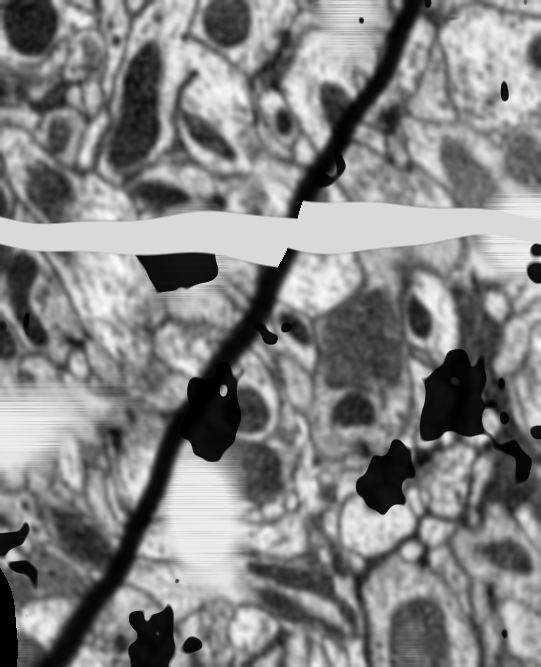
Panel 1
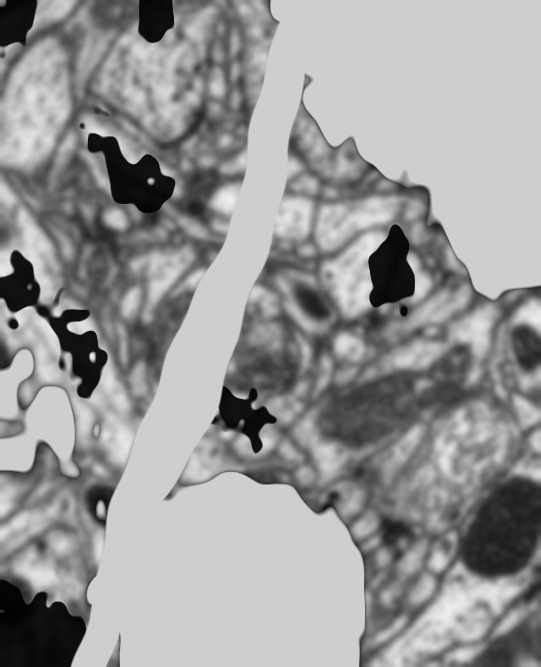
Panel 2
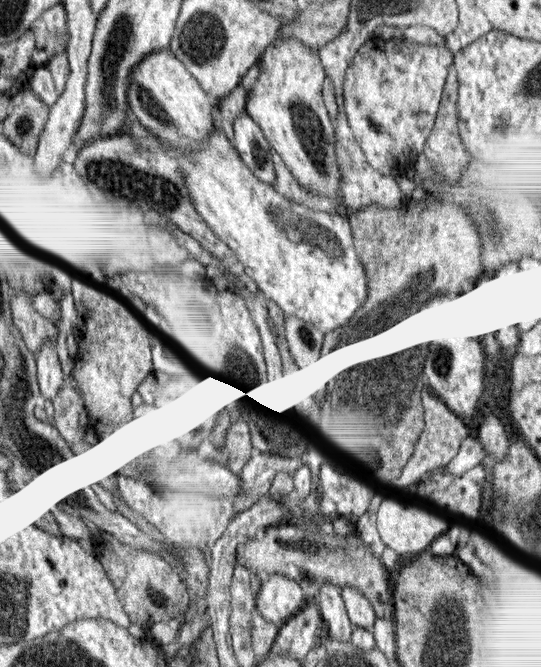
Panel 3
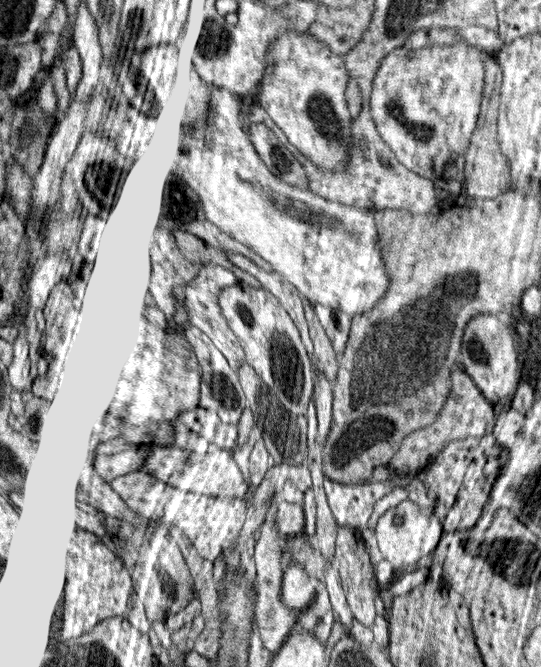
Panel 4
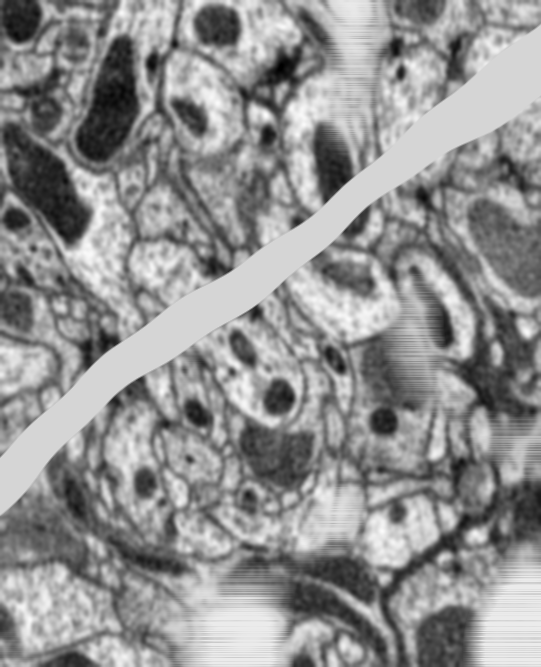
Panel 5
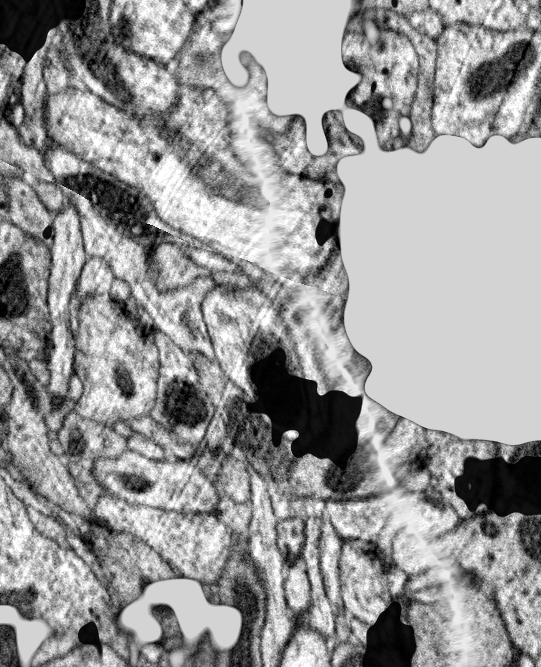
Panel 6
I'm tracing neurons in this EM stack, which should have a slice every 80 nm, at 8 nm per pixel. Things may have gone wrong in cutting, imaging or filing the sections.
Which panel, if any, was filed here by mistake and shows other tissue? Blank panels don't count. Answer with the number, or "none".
2

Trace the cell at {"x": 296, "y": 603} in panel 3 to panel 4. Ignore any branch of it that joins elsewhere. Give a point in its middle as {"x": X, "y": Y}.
{"x": 299, "y": 591}

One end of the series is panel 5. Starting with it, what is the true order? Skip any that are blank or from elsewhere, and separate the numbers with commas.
5, 1, 3, 4, 6

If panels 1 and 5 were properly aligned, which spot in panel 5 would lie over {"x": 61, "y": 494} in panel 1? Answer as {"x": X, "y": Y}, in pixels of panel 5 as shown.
{"x": 34, "y": 402}

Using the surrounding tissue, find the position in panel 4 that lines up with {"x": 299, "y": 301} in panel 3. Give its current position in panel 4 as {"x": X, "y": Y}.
{"x": 328, "y": 292}

